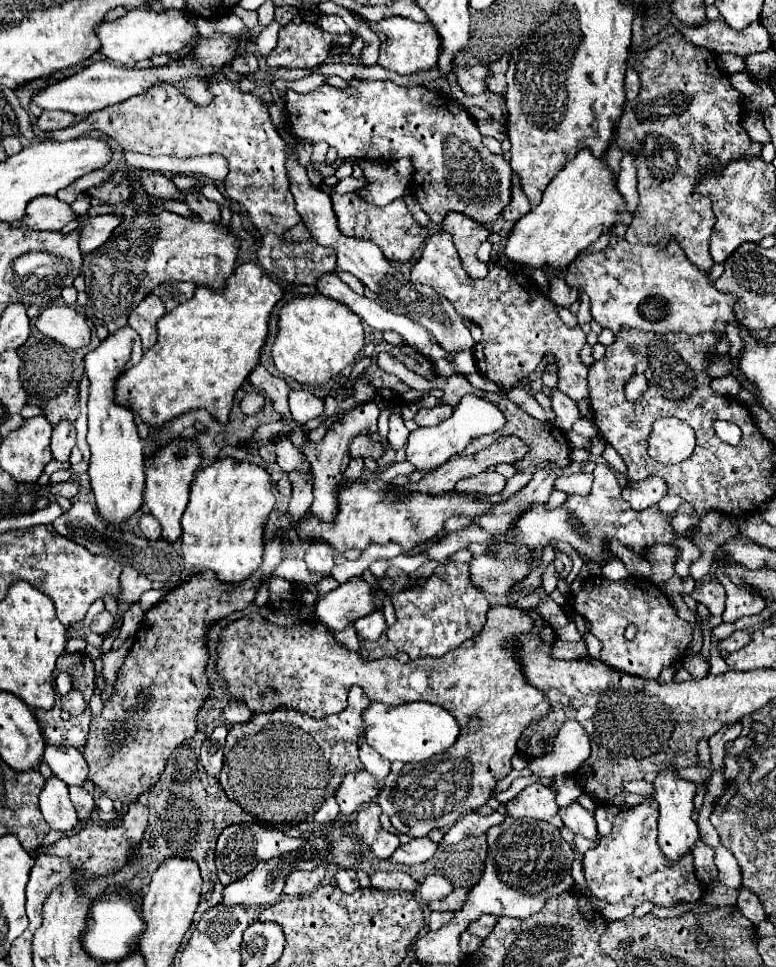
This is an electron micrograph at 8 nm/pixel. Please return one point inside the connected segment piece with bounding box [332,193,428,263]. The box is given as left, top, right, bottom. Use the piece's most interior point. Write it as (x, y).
(392, 228)

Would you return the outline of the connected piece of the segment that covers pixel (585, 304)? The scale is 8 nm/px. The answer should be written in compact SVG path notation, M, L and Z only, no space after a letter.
M581 295L581 305L577 313L578 323L580 326L590 323L592 315L590 314L590 299L587 295Z

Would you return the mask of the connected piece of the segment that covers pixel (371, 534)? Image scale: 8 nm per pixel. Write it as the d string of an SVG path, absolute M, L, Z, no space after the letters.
M407 460L392 465L390 469L376 473L374 479L366 483L352 483L350 487L344 485L340 491L340 515L336 515L336 523L328 527L328 523L316 523L316 519L304 519L298 523L298 533L304 539L322 537L332 543L338 553L348 549L364 549L370 543L398 543L404 553L420 553L416 545L420 541L428 541L438 533L444 533L444 519L452 515L482 515L492 507L492 503L482 503L476 495L404 495L404 499L396 499L396 503L384 503L384 495L394 491L390 481L399 475L409 475L415 467Z

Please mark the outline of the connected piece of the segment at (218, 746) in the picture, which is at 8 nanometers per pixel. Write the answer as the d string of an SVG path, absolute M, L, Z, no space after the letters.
M222 725L222 727L216 727L212 731L212 735L208 735L202 743L202 749L200 749L200 761L204 765L204 771L210 775L210 777L218 777L220 769L222 769L222 761L224 761L224 743L226 743L226 735L228 735L228 729Z

